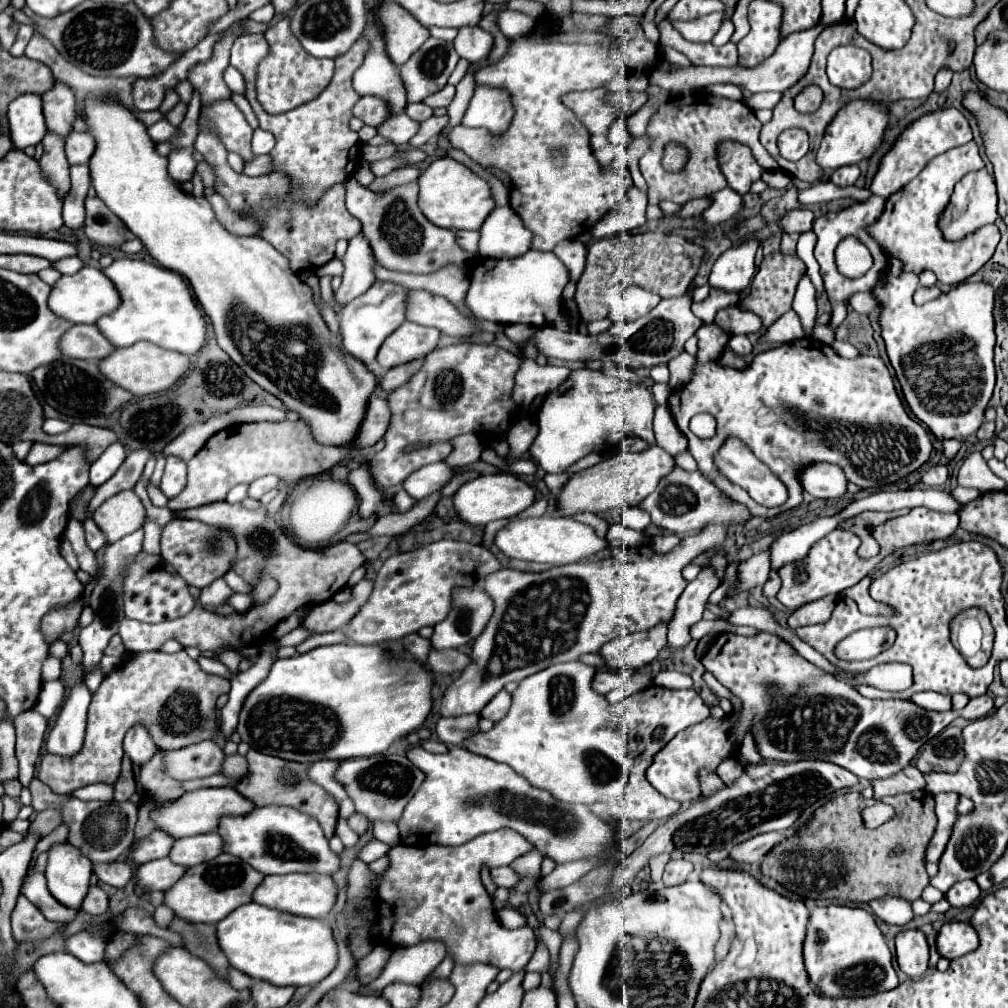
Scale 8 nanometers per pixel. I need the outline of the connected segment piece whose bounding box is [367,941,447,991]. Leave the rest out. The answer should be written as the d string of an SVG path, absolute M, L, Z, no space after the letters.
M425 941L413 947L395 947L379 979L369 983L369 991L383 989L391 983L421 985L423 979L445 959L447 951L441 941Z

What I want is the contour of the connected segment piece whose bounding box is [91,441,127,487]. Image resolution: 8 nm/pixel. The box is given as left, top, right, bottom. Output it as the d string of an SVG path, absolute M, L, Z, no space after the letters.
M119 441L109 445L101 453L101 457L97 461L93 461L93 465L91 465L91 485L99 487L107 479L111 479L115 475L115 471L121 467L121 463L125 461L125 457L127 457L127 451Z

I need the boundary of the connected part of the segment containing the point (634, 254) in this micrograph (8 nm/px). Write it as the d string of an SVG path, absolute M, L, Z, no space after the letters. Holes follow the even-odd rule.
M647 231L637 235L619 233L607 239L593 241L587 247L587 265L581 279L577 281L577 291L575 291L579 316L588 323L588 332L591 335L598 335L610 326L613 327L615 323L625 321L621 317L621 301L629 285L639 285L643 289L659 293L661 297L685 295L691 279L697 275L701 255L703 255L701 247L689 243L679 235L661 231ZM605 315L609 319L603 319ZM595 319L602 320L595 321Z

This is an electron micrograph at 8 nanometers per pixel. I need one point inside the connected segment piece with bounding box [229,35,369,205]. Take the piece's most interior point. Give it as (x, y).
(314, 147)

